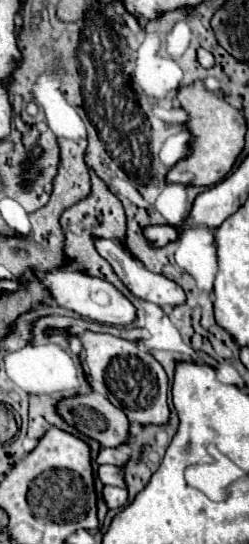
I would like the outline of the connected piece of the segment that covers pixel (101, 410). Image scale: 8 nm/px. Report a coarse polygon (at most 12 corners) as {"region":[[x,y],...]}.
{"region":[[95,389],[55,409],[67,425],[117,447],[127,441],[125,413]]}

